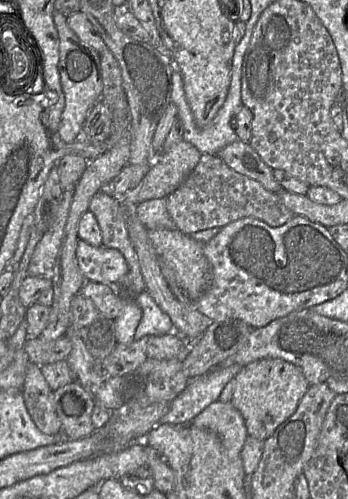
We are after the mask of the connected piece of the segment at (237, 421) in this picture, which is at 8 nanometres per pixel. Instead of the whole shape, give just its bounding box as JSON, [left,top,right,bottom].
[191,401,248,458]

